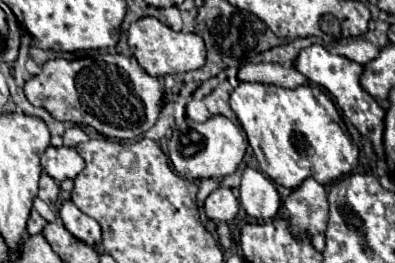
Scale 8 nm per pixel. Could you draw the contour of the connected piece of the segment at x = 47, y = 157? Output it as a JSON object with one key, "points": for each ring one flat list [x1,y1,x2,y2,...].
{"points":[[50,146,42,154,42,168,54,180,62,182,66,178,76,178,84,170,84,160,80,158,80,154,74,148]]}

